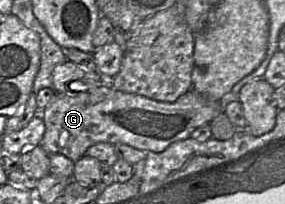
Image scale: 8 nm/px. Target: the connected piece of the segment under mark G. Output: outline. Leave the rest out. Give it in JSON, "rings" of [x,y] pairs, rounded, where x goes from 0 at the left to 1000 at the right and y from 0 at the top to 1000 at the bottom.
{"rings":[[[386,417],[302,422],[288,446],[196,456],[165,520],[137,549],[158,608],[140,716],[168,755],[218,755],[267,794],[302,760],[312,721],[351,696],[439,706],[498,740],[561,750],[596,706],[649,686],[698,618],[733,608],[772,549],[775,495],[744,495],[719,466],[667,436],[611,500],[551,495],[509,471],[396,436]]]}

